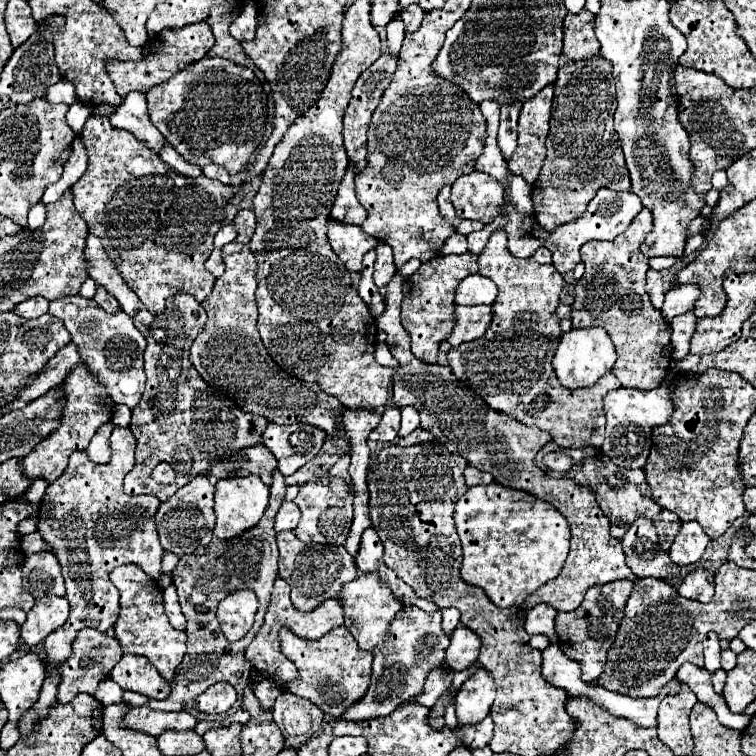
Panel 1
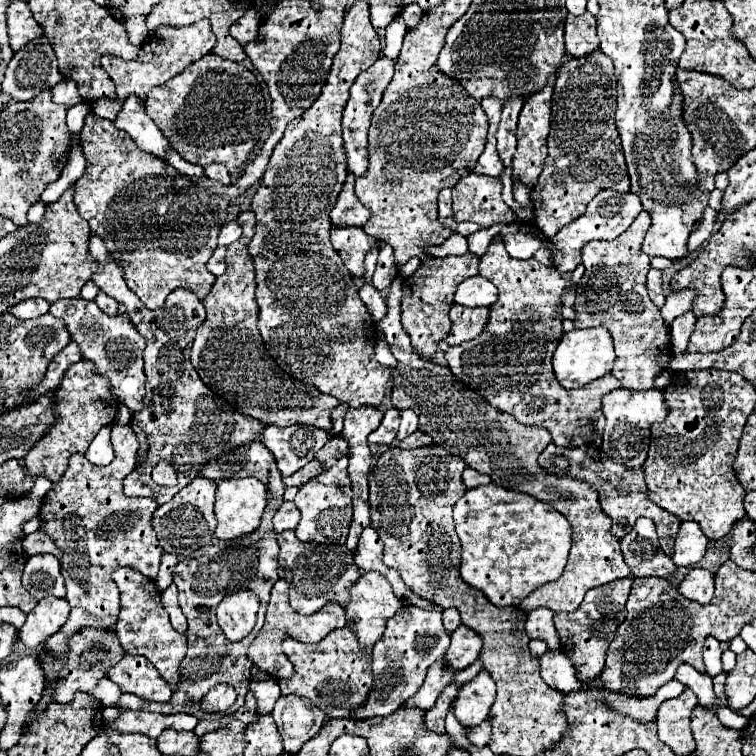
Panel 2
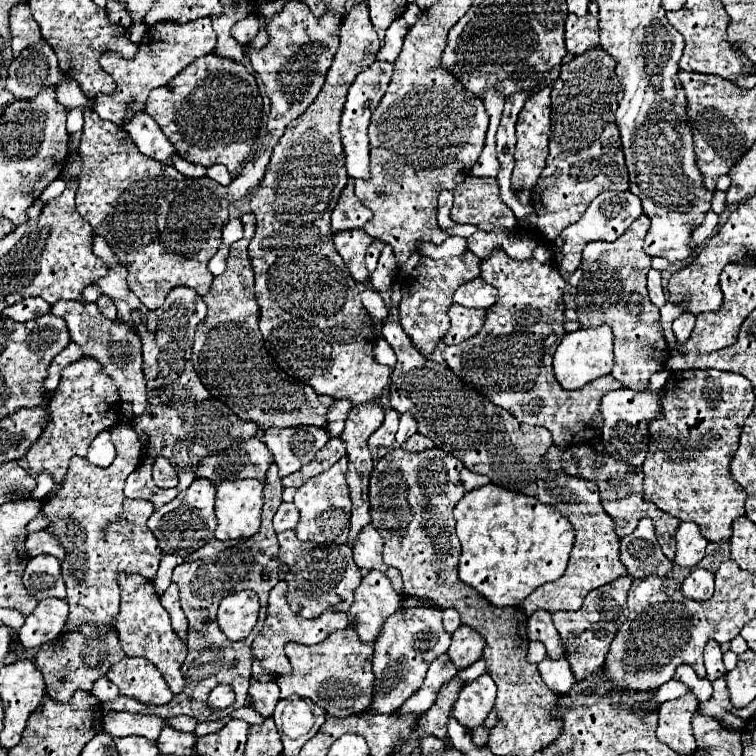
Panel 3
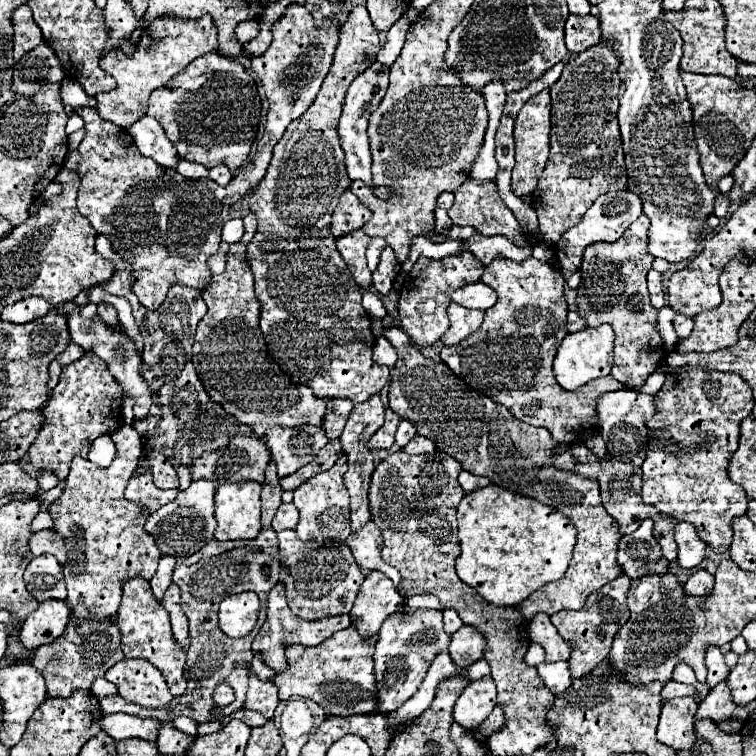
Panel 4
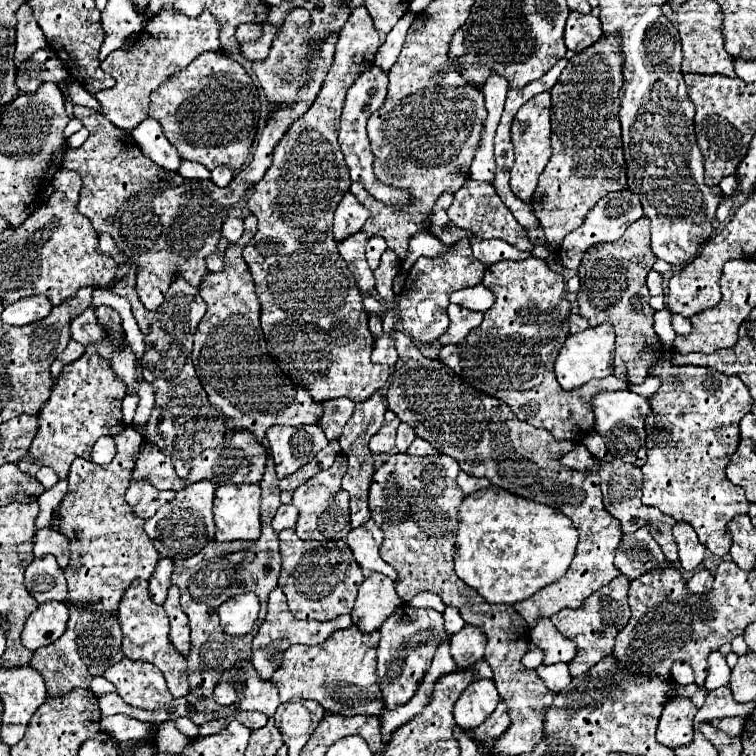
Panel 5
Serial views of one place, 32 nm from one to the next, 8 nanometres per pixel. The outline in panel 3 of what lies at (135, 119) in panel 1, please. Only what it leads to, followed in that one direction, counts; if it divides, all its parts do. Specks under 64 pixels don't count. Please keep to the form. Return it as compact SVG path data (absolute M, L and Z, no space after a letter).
M136 112L134 118L122 126L130 136L132 140L136 142L136 146L140 148L142 154L166 164L166 166L172 166L172 156L176 154L174 146L170 140L166 140L162 128L156 124L156 120L148 118L146 112Z

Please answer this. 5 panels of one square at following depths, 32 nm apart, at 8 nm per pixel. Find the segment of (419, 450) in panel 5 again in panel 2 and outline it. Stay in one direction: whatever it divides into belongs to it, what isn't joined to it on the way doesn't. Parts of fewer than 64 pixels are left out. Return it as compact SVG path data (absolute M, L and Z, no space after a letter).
M420 430L410 434L404 442L400 442L402 448L422 448L422 446L430 446L430 444L432 444L432 438Z

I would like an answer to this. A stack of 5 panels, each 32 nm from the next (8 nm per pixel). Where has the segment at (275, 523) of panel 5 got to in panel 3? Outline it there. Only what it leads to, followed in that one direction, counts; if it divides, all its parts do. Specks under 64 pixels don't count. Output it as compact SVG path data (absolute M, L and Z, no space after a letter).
M282 502L278 512L274 514L274 530L284 532L284 530L294 530L298 524L298 508L294 504Z

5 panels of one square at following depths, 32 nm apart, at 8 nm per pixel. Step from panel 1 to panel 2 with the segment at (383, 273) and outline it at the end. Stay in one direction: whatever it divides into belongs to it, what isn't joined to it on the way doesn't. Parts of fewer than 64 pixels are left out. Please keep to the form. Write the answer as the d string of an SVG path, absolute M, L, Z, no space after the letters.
M384 244L380 248L380 256L378 256L378 266L374 270L374 276L372 276L372 284L378 288L378 290L384 290L388 288L388 284L398 276L398 266L394 262L394 254L392 254L392 248L388 244Z

